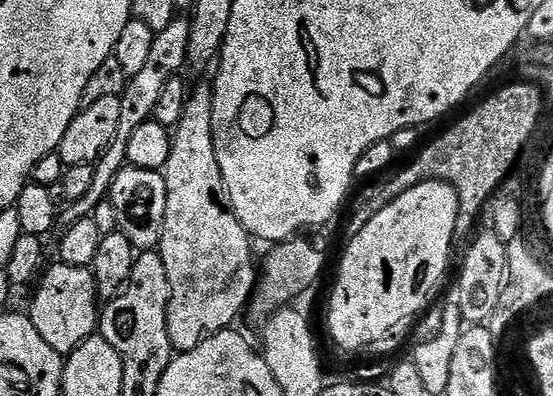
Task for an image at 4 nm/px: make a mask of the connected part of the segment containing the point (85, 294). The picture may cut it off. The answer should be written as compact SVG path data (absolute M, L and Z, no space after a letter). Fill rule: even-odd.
M50 264L36 282L33 302L27 308L35 331L43 335L43 340L56 353L68 355L75 351L86 339L94 336L99 329L99 298L97 280L93 278L92 268L74 265Z

